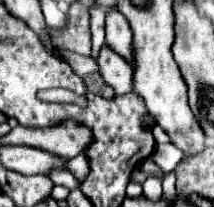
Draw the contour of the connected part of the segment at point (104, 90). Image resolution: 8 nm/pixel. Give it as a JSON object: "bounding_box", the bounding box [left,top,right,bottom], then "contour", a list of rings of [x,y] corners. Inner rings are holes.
{"bounding_box":[83,71,115,99],"contour":[[[99,71],[89,73],[87,77],[83,77],[83,85],[87,87],[87,91],[91,91],[91,93],[99,93],[99,95],[106,99],[113,99],[113,97],[115,97],[115,91],[105,83],[105,79],[101,77]],[[89,79],[91,79],[91,83],[89,83]]]}

